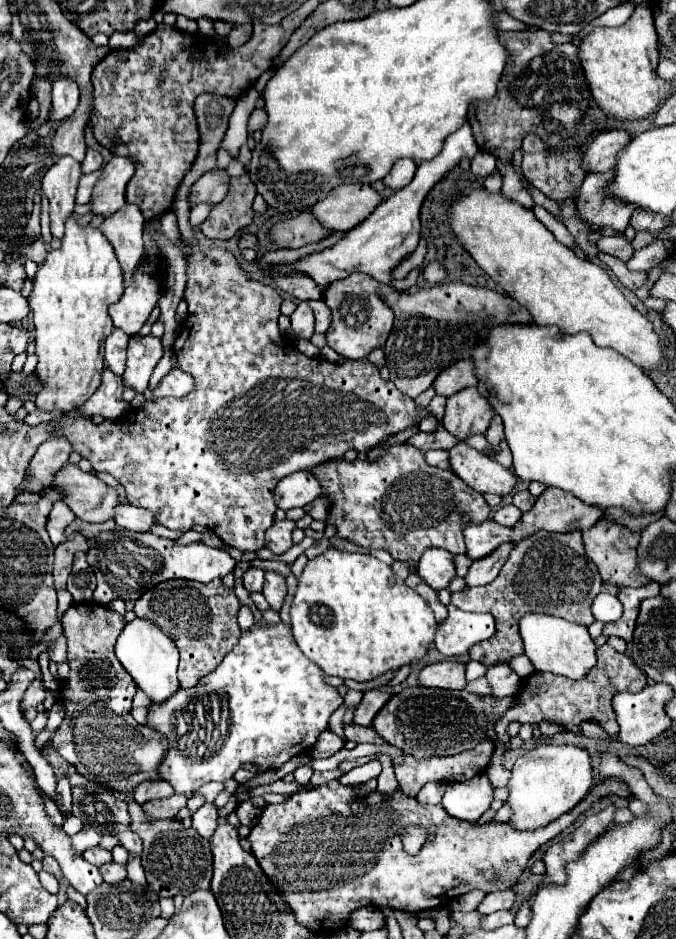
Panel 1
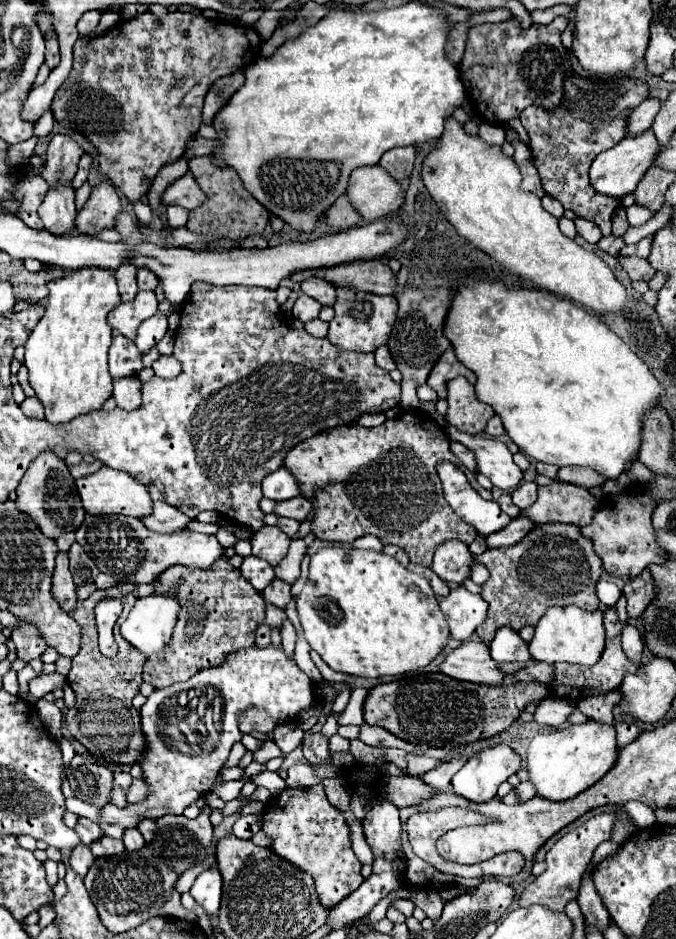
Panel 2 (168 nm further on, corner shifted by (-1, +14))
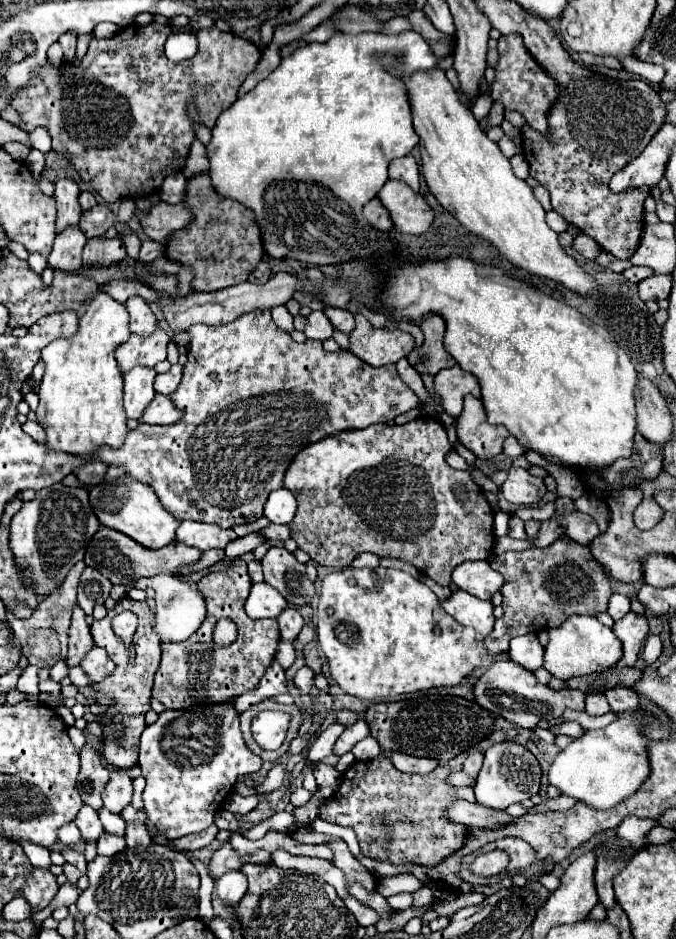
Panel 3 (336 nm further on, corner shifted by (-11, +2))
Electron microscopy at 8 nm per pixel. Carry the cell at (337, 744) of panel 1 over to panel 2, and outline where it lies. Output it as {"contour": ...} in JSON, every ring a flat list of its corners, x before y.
{"contour":[[307,733,307,737,303,739,301,747,303,747,303,757,307,759,309,765,331,763,327,737,323,737,321,733]]}

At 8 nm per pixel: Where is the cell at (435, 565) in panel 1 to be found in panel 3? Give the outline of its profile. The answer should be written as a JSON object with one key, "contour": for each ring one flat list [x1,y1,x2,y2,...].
{"contour":[[465,561,453,571,453,583,479,599,491,599,495,591,501,589,503,577,491,569,489,561]]}

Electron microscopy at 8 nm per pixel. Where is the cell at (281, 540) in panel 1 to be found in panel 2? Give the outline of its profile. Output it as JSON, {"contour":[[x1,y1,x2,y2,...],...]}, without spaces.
{"contour":[[263,527,259,529,253,537,251,537,251,545,253,545,253,555,259,559,265,559,269,565,279,565,283,561,283,557,287,555,289,549,289,537,277,529,277,527]]}

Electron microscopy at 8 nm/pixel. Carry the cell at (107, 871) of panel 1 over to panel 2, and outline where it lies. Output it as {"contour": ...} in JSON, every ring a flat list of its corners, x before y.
{"contour":[[99,837,97,841,93,841,91,845,91,851,95,857,105,857,105,855,117,855,117,853,123,853,125,847,123,847,123,841,121,839,113,839,113,837]]}

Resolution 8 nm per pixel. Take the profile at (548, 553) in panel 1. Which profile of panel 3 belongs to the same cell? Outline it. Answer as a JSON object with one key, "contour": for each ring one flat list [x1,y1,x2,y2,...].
{"contour":[[559,537,549,547,535,547,527,551,507,551,495,555,491,567,505,577,501,587,503,617,497,619,493,631,485,637,485,649,499,655,507,653,509,641,517,635,539,633,543,629,559,627,571,615,597,615,607,611,611,597,609,577,591,555,589,547,575,543,569,537]]}

